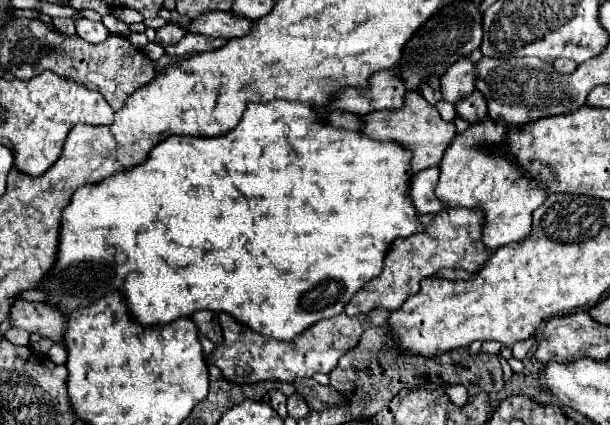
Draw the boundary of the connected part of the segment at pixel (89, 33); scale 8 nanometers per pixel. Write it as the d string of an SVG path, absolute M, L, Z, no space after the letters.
M80 19L80 21L76 21L76 35L80 39L96 45L96 43L102 43L110 35L110 31L102 23L96 23L90 19Z

